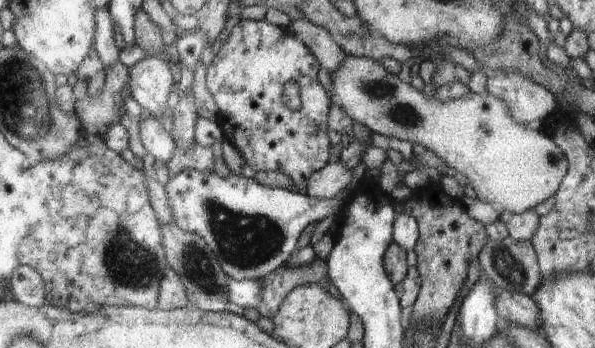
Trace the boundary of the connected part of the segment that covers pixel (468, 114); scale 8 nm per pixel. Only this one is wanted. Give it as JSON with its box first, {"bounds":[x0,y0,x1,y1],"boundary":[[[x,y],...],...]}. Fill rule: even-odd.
{"bounds":[330,55,568,213],"boundary":[[[347,55],[343,60],[341,67],[338,67],[334,73],[331,74],[332,79],[332,92],[330,96],[330,101],[336,101],[340,108],[343,108],[347,115],[356,122],[368,126],[372,133],[382,134],[382,136],[388,136],[388,138],[399,138],[400,140],[410,140],[410,142],[418,142],[426,148],[432,149],[450,168],[456,168],[458,172],[462,172],[466,178],[470,181],[470,186],[478,192],[478,198],[484,202],[489,202],[503,213],[521,213],[530,209],[534,209],[538,204],[544,202],[550,196],[557,194],[560,183],[564,178],[564,175],[567,173],[568,161],[565,157],[565,154],[561,151],[561,148],[558,148],[557,143],[546,134],[543,130],[539,130],[535,126],[528,126],[522,123],[518,123],[510,116],[509,108],[505,105],[505,101],[500,100],[494,95],[490,95],[488,92],[485,94],[477,94],[471,92],[468,97],[462,97],[461,99],[450,101],[449,103],[444,103],[437,105],[432,98],[427,98],[423,90],[419,92],[418,90],[412,88],[408,83],[404,83],[398,79],[398,75],[387,71],[383,63],[378,61],[352,55]]]}

